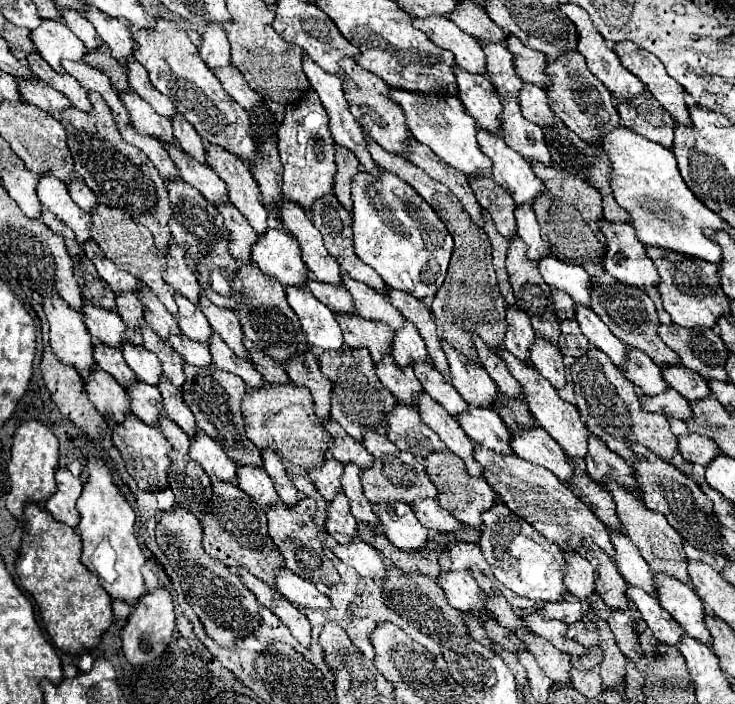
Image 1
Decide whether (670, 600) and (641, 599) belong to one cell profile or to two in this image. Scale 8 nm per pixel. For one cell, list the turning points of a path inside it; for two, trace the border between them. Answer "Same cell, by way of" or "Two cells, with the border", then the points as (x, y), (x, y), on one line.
Two cells, with the border (656, 596), (660, 605), (670, 613), (674, 621), (684, 630), (684, 634)

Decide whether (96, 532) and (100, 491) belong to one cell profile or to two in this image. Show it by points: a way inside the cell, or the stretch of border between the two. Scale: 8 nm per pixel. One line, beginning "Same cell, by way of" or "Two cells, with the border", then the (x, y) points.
Same cell, by way of (98, 511)

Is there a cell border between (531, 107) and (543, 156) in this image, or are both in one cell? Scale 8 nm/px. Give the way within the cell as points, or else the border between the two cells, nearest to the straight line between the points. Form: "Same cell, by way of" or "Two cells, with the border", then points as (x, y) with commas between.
Two cells, with the border (517, 98), (518, 105), (520, 111), (522, 112), (522, 115), (526, 119), (528, 119), (528, 121), (536, 123), (536, 125), (539, 125), (543, 128)

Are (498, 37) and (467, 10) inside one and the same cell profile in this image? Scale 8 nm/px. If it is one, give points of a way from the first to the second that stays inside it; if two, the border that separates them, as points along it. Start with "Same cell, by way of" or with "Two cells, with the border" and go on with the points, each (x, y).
Same cell, by way of (484, 22)

